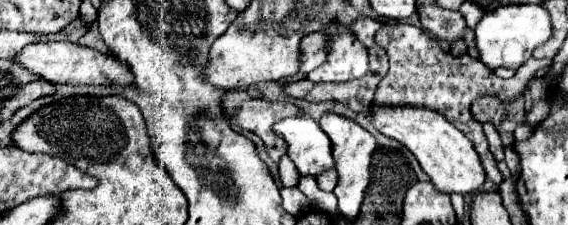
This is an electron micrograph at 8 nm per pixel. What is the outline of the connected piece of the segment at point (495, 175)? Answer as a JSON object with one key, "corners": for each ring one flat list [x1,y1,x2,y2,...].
{"corners":[[398,23,398,25,386,25,378,31,376,35,376,43,380,47,386,49,388,57,390,57,390,71,388,75,382,79,382,83,376,89,374,101,378,107,390,107,390,105,398,105,398,107,428,107,434,111,440,111,456,129,460,129,472,143,474,149,478,151,482,165,486,167,486,175,488,179,494,183,496,189,500,189,504,177,496,165,494,155,488,149,488,141,486,135,482,131,482,125,472,117,470,105,476,97,480,95,498,95,500,99,514,99,520,93,524,93,526,81,530,77,534,77,536,71,548,67,552,63,552,59,528,59,512,79,504,81,500,77,494,75,492,69,488,69,482,61,472,59,470,55,460,55,460,57,452,57,446,49,442,49,440,41,434,39,428,31,408,25,408,23]]}

